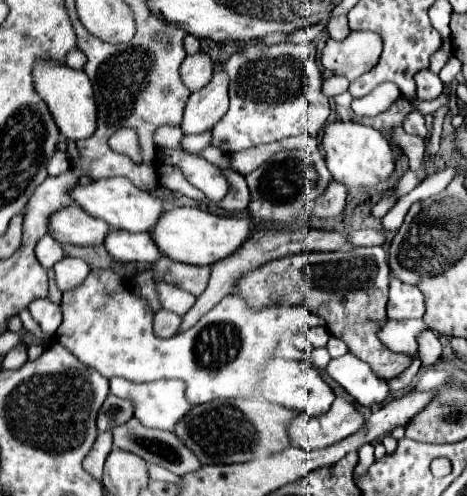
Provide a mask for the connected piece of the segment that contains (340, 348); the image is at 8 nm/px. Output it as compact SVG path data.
M333 336L330 337L326 347L331 358L338 358L348 353L348 348L345 343L341 339Z

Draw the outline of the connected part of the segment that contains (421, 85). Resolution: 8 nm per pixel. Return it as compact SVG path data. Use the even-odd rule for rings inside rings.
M429 69L419 71L415 75L415 83L417 83L417 99L421 99L421 101L435 99L443 89L443 83L441 83L439 75L431 73Z

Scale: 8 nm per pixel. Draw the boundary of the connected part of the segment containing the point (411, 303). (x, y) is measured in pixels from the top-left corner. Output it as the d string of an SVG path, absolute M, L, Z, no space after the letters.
M391 277L389 287L389 319L421 319L425 313L425 297L415 285L407 285Z

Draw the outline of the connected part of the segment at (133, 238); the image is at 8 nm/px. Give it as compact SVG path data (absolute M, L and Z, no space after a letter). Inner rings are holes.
M111 231L105 249L123 263L157 263L161 259L161 251L149 233Z

